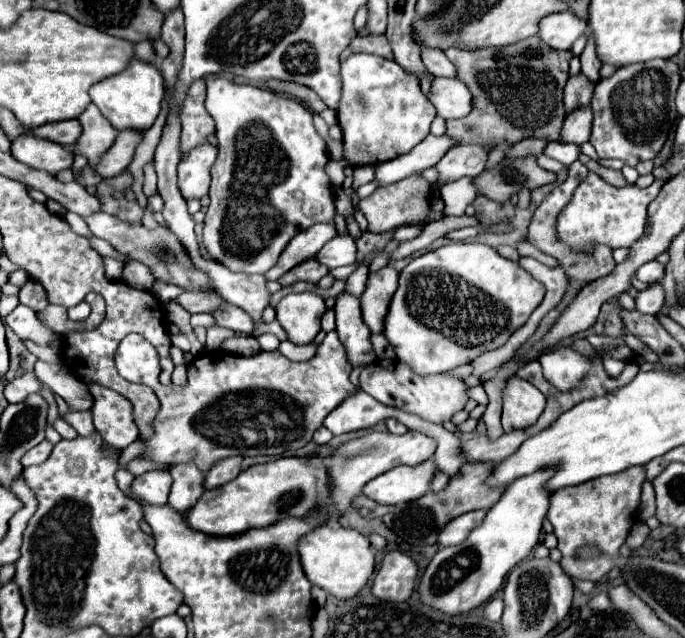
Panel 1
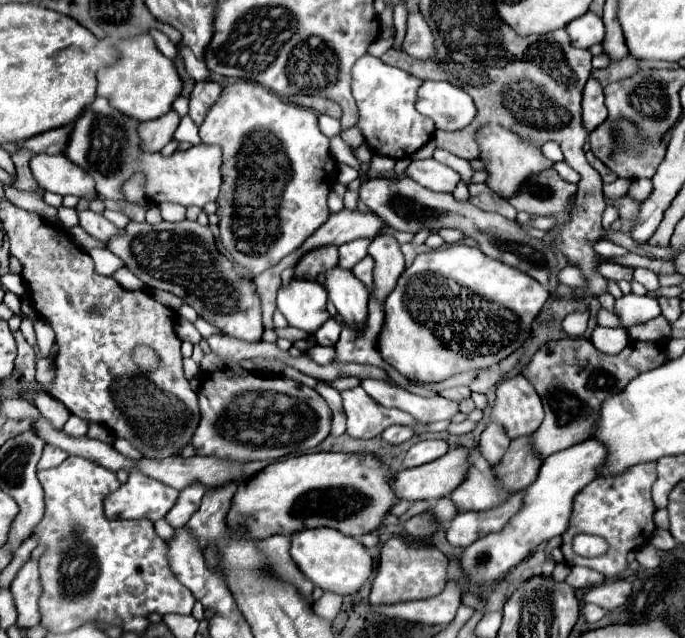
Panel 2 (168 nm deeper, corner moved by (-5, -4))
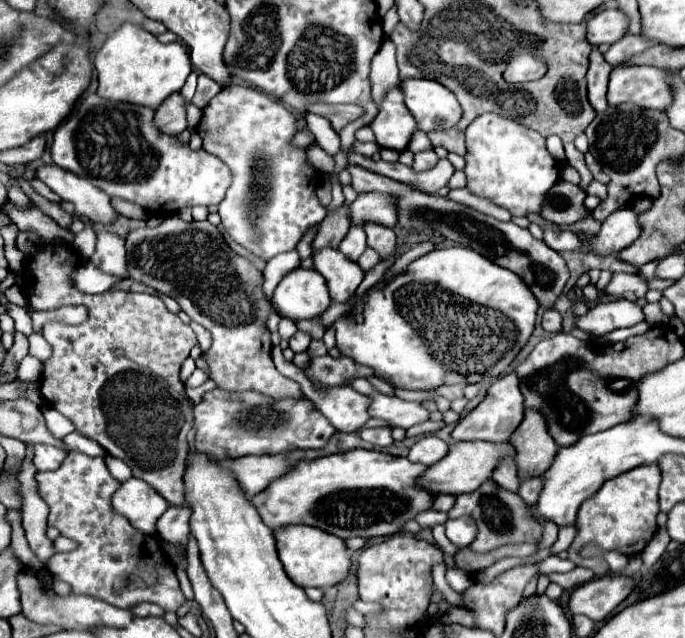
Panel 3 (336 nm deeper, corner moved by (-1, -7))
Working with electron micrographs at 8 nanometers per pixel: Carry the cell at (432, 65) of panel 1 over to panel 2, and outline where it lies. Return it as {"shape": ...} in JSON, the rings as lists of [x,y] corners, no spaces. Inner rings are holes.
{"shape":[[[411,11],[407,17],[403,49],[417,59],[429,59],[429,55],[433,55],[433,33],[429,31],[429,25],[419,11]]]}

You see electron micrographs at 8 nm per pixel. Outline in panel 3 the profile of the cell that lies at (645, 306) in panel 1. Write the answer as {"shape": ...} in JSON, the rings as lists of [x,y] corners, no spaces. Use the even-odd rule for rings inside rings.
{"shape":[[[625,298],[597,304],[585,316],[577,318],[577,326],[593,336],[603,336],[617,328],[629,328],[639,322],[645,322],[643,308]]]}

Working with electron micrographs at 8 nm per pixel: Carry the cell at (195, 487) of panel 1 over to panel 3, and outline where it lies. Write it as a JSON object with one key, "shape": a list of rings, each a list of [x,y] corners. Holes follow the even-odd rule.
{"shape":[[[183,502],[181,506],[171,506],[157,520],[159,536],[167,542],[179,542],[185,546],[189,536],[189,516],[191,516],[191,508],[187,502]]]}

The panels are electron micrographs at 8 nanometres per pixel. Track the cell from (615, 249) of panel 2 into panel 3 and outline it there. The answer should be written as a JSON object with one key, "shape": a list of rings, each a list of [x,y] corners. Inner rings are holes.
{"shape":[[[547,228],[543,240],[557,252],[561,252],[561,250],[585,250],[583,242],[573,232],[561,232],[555,228]]]}

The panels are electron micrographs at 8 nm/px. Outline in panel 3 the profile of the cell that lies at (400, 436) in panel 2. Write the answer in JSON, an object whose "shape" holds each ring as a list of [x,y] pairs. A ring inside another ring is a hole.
{"shape":[[[363,428],[359,436],[375,446],[391,446],[395,442],[391,436],[391,428]]]}

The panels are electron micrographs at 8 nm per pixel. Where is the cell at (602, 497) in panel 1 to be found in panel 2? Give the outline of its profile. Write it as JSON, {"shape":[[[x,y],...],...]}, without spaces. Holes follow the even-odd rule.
{"shape":[[[649,461],[649,463],[637,463],[619,475],[597,477],[593,483],[589,483],[575,497],[569,529],[563,535],[561,551],[565,555],[565,561],[571,565],[585,565],[589,569],[595,569],[607,579],[619,577],[627,569],[627,553],[649,543],[655,533],[655,523],[653,523],[655,505],[651,499],[651,487],[655,479],[657,479],[657,463]],[[579,533],[591,533],[603,537],[609,543],[609,551],[597,557],[595,561],[575,555],[571,549],[571,541]]]}

